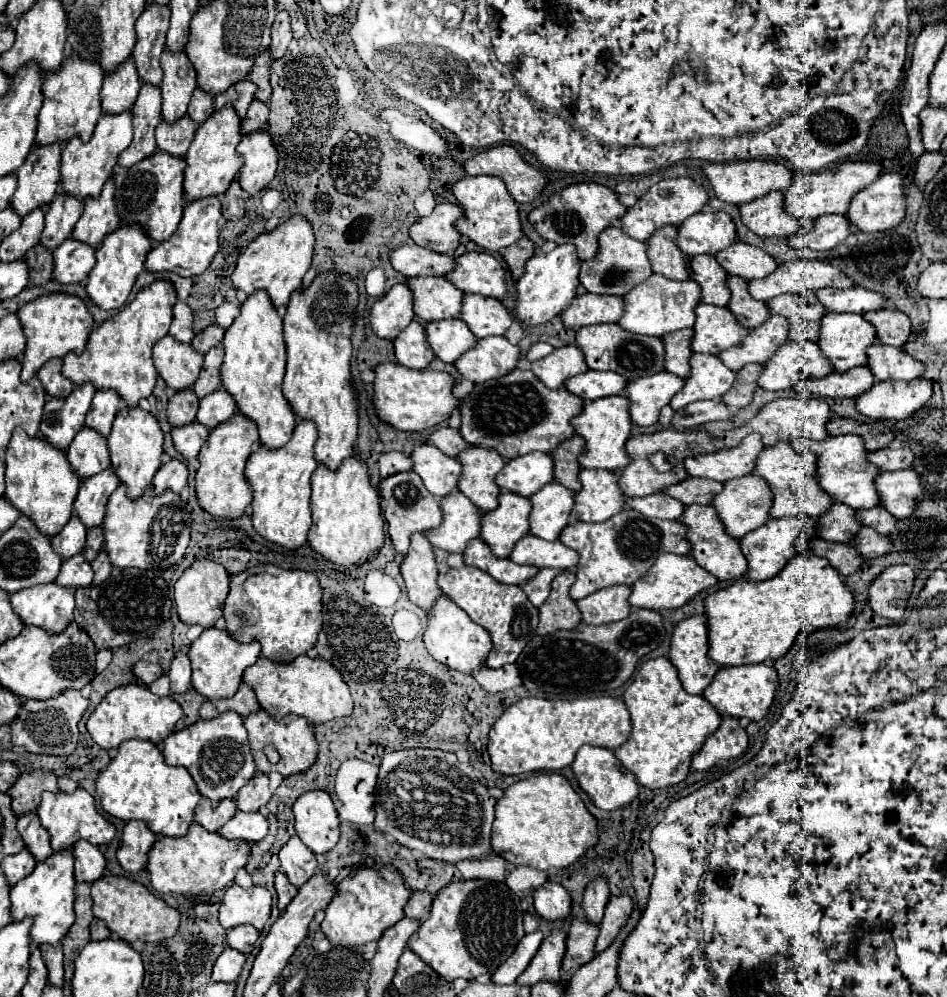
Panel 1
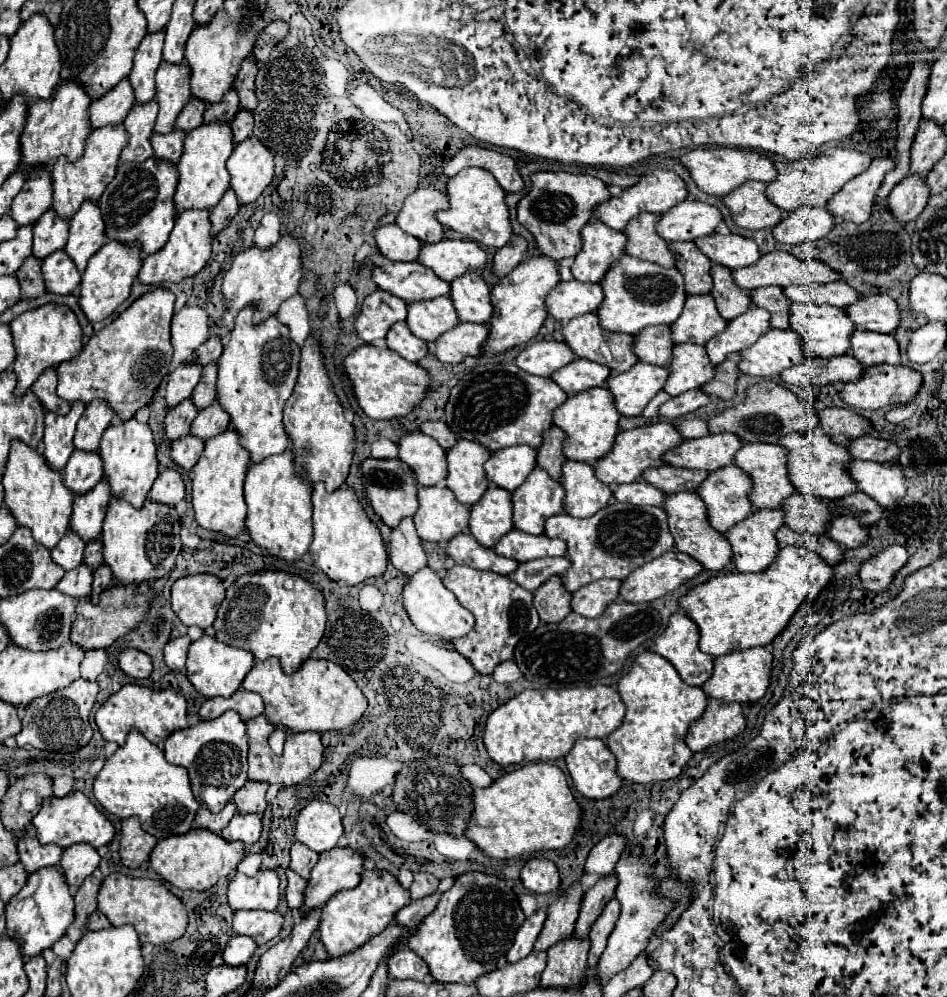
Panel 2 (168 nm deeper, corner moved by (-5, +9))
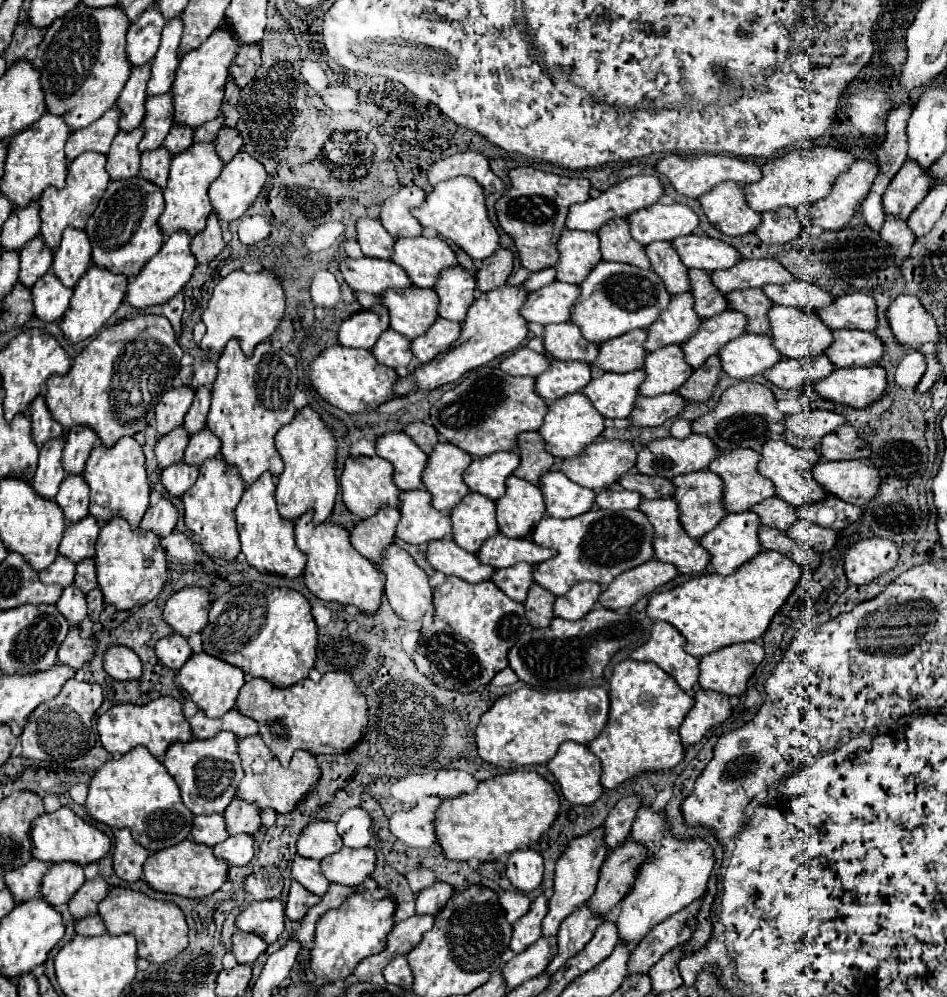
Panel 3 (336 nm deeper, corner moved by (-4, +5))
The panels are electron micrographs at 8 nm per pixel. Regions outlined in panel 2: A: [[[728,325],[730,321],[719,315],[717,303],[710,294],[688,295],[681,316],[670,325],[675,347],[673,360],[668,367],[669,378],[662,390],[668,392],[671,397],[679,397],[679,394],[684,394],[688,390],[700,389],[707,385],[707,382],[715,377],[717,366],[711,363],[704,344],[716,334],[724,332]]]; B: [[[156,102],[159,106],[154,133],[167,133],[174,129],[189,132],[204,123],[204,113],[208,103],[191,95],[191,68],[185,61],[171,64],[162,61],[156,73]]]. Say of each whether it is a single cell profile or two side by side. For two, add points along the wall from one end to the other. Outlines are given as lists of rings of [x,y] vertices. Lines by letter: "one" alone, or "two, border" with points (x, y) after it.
A: two, border (675, 345), (681, 342), (703, 345)
B: two, border (192, 97), (178, 114), (174, 122), (174, 128)

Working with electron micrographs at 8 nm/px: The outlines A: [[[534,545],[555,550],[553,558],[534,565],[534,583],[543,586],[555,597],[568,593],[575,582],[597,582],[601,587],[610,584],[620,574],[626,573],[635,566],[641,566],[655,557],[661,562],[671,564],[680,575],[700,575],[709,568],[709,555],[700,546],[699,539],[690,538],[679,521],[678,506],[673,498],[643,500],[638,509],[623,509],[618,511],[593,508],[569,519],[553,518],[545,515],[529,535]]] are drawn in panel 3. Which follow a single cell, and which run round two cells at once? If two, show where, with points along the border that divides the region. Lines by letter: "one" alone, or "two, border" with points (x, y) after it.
A: two, border (637, 509), (646, 517), (652, 528), (653, 539), (651, 544), (654, 556)

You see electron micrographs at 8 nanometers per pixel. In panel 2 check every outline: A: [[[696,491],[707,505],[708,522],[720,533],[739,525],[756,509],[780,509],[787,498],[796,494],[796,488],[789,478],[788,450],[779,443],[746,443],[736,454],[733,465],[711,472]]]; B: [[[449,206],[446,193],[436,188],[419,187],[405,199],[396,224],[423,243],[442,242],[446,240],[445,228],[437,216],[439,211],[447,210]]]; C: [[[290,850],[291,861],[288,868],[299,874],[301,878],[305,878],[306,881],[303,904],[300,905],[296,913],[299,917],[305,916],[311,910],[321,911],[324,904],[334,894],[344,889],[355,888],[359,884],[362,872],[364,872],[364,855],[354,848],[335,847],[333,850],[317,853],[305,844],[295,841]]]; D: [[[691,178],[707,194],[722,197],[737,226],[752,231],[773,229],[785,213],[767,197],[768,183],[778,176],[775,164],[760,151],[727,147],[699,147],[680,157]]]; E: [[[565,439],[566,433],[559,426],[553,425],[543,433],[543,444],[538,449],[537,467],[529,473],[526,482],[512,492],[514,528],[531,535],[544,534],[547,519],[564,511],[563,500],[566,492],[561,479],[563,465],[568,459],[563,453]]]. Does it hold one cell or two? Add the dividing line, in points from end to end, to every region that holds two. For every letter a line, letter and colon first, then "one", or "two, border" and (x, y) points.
A: two, border (734, 463), (752, 479), (752, 489), (749, 498), (756, 508)
B: one
C: two, border (320, 853), (311, 868), (308, 878), (305, 880)
D: two, border (767, 183), (751, 179), (722, 197)
E: two, border (537, 467), (542, 467), (554, 479), (560, 480)

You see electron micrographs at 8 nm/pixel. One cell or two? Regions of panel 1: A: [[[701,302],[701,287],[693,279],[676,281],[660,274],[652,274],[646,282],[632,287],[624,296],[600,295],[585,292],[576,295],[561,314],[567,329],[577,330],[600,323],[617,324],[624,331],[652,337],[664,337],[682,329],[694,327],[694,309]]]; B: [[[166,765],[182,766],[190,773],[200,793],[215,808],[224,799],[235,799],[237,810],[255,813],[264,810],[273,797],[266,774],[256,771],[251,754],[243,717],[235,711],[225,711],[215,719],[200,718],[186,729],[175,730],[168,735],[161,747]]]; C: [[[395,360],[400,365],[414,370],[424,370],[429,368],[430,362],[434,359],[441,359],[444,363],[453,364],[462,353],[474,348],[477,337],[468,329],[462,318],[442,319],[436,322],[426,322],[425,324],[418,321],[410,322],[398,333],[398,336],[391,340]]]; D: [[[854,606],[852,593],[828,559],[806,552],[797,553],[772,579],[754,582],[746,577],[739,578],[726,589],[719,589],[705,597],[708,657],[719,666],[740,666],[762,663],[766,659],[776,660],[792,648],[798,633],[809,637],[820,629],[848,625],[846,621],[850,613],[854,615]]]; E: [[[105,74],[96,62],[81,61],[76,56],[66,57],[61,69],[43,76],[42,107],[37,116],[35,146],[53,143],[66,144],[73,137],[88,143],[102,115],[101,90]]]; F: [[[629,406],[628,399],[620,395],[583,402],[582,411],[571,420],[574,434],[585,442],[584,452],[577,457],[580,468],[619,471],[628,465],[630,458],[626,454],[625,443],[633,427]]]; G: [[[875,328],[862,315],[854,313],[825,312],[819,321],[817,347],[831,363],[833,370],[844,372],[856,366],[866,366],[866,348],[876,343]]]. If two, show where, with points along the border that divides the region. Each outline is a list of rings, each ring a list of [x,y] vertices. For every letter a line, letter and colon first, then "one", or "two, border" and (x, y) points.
A: two, border (622, 296), (623, 313), (617, 319), (617, 323)
B: two, border (257, 772), (237, 791), (235, 798)
C: two, border (425, 324), (423, 326), (425, 340), (435, 357)
D: one
E: one
F: one
G: one

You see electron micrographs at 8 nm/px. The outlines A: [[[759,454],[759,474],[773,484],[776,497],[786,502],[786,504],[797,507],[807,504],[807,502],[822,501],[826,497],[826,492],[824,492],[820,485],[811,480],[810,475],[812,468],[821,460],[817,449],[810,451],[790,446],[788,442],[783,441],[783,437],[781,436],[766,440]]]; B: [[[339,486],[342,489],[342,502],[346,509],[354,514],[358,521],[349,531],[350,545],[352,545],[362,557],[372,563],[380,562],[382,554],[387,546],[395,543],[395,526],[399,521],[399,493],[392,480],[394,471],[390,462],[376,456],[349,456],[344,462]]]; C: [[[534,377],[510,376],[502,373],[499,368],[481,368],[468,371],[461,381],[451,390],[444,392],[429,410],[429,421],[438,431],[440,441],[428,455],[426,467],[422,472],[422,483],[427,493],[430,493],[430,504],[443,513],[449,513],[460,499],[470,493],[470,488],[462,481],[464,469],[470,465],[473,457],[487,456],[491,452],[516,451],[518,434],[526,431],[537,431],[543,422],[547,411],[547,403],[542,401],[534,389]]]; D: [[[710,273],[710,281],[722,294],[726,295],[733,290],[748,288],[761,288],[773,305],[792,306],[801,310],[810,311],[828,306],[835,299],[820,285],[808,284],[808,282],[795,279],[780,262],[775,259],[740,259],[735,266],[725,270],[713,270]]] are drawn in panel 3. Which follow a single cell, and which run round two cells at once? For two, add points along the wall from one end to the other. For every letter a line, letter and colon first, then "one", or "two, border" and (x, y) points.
A: one
B: two, border (397, 508), (394, 505), (383, 504), (372, 514), (358, 519)
C: two, border (440, 440), (448, 441), (472, 457)
D: two, border (795, 279), (786, 283), (765, 283), (760, 287)

